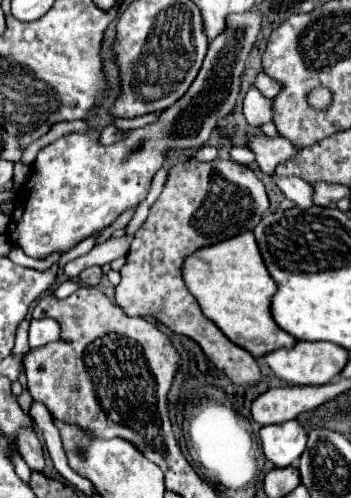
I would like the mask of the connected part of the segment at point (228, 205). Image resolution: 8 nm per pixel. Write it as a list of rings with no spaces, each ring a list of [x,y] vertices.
[[[191,158],[191,160],[175,164],[159,200],[151,206],[147,220],[133,236],[129,254],[121,268],[121,282],[115,288],[115,304],[127,316],[153,316],[159,322],[163,322],[171,332],[195,340],[201,346],[201,350],[205,352],[205,356],[219,370],[223,370],[231,378],[233,384],[237,384],[237,386],[257,384],[263,378],[257,358],[253,354],[249,354],[247,350],[239,348],[237,344],[233,344],[209,318],[203,316],[199,302],[185,286],[183,264],[185,264],[187,254],[191,256],[193,252],[197,252],[205,246],[213,246],[217,242],[223,242],[223,240],[229,240],[229,238],[241,234],[241,232],[253,230],[261,222],[261,218],[267,214],[267,210],[269,210],[269,198],[267,198],[265,186],[251,168],[231,162],[231,160],[221,160],[221,158],[215,158],[213,162],[199,162],[199,160]]]

